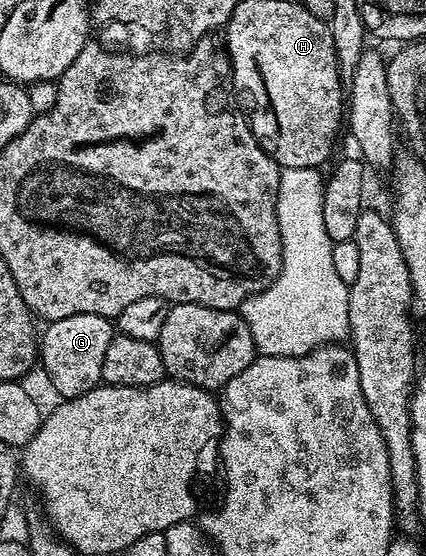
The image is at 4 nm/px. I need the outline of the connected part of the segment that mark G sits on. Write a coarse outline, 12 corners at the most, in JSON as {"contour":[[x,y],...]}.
{"contour":[[109,316],[51,320],[39,362],[63,400],[101,386]]}

